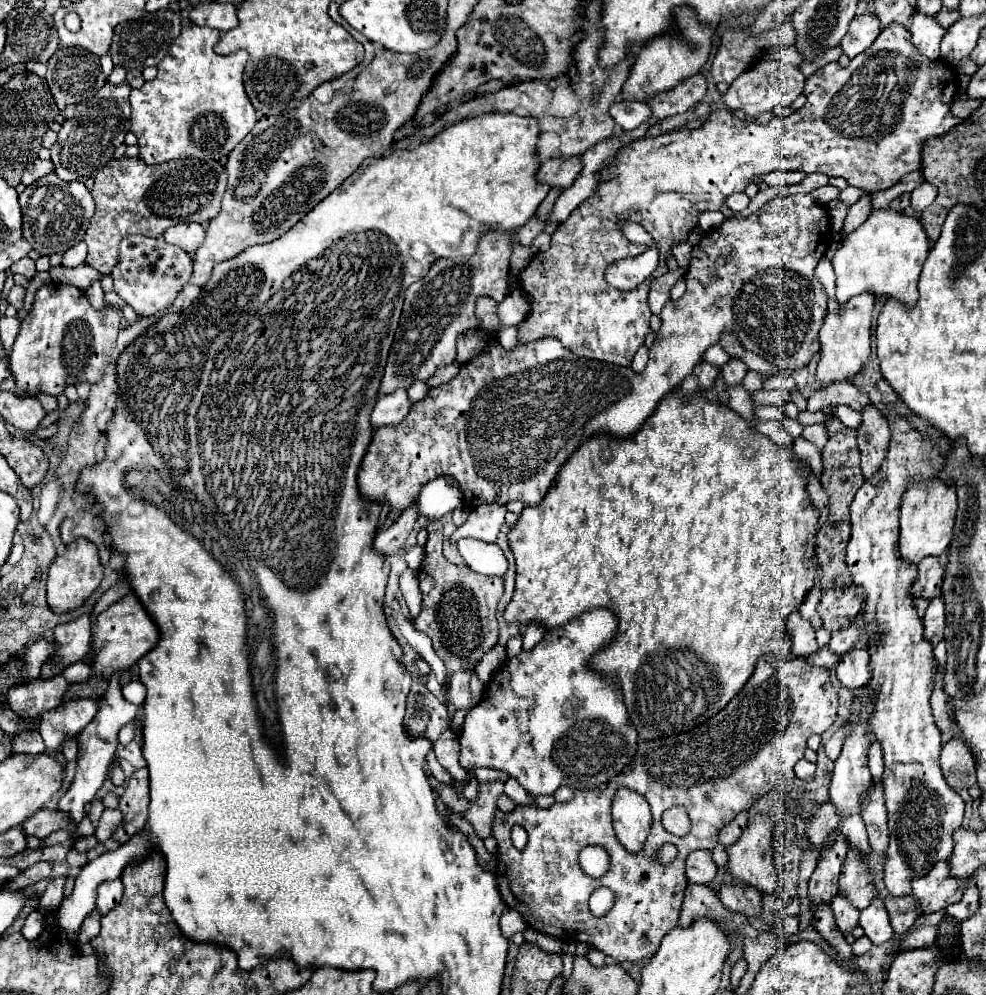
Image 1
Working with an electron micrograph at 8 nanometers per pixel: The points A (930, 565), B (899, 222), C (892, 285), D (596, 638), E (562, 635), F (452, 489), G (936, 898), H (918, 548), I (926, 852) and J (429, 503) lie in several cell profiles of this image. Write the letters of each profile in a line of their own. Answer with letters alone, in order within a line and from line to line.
A
B C
D E
F J
G
H
I

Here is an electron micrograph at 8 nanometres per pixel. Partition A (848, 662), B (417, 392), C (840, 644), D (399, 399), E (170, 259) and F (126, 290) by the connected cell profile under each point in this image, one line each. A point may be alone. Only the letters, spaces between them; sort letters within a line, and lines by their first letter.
A
B
C
D
E F

